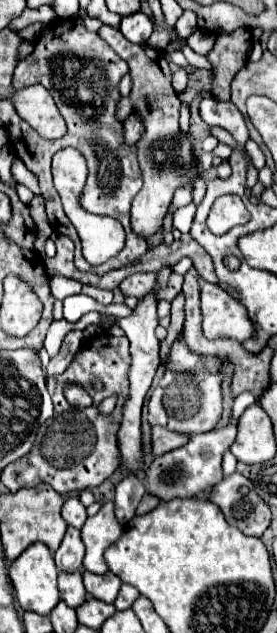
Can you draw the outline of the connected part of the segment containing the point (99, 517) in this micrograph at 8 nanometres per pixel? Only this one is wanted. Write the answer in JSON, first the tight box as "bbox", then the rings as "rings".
{"bbox":[81,502,125,574],"rings":[[[107,502],[101,506],[101,510],[95,516],[89,516],[87,522],[81,528],[81,540],[87,548],[83,566],[89,572],[105,574],[107,564],[103,560],[105,548],[109,548],[117,538],[125,532],[125,528],[117,522],[113,514],[113,502]]]}

